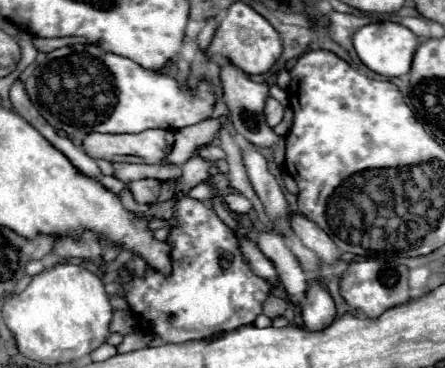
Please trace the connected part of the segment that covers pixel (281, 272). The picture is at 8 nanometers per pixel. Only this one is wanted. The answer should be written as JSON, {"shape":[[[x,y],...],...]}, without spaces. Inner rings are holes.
{"shape":[[[260,233],[256,239],[260,251],[272,261],[272,265],[278,271],[278,281],[280,287],[284,289],[286,297],[294,303],[300,305],[302,299],[306,297],[308,291],[308,281],[306,281],[306,273],[302,271],[298,259],[294,257],[294,253],[288,249],[286,241],[282,235],[278,233]]]}

